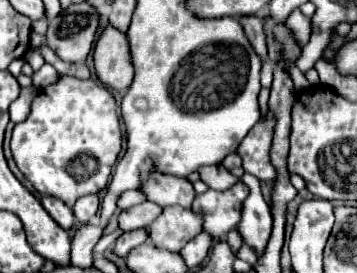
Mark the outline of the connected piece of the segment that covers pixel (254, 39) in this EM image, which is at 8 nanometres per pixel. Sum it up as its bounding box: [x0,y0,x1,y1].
[238,16,268,58]

